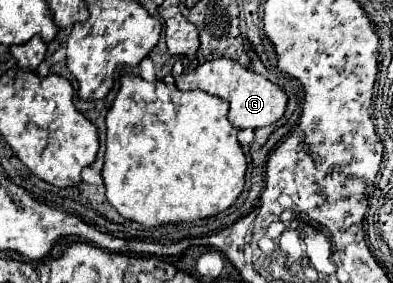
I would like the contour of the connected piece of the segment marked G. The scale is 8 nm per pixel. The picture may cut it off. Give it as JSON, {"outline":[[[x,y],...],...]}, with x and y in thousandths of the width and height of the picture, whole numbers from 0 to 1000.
{"outline":[[[578,205],[532,212],[486,254],[466,254],[461,233],[445,233],[440,276],[445,276],[445,297],[455,318],[517,318],[527,332],[578,353],[583,360],[578,410],[598,452],[644,452],[649,459],[664,445],[684,445],[720,410],[725,375],[730,375],[730,339],[705,297],[649,261],[644,247],[618,240],[608,219],[578,212]]]}

